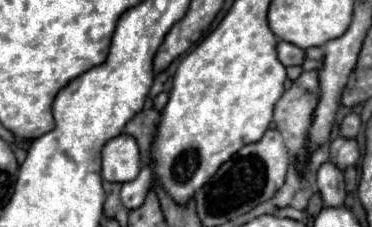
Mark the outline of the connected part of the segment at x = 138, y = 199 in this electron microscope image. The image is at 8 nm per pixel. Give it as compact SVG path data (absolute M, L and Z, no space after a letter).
M143 166L135 180L123 182L123 186L121 186L121 202L123 202L123 206L127 210L139 208L145 202L145 196L147 196L147 192L151 188L151 182L153 182L153 172L151 172L149 166Z

